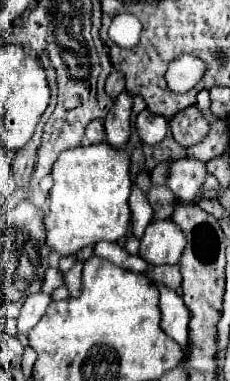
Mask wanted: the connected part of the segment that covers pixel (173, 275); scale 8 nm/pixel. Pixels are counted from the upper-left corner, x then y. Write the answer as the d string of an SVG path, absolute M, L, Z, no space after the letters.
M172 264L172 266L150 266L146 270L146 274L150 280L158 280L162 282L164 286L172 288L172 290L178 290L180 284L182 284L182 276L180 276L180 270L178 270L178 264Z

